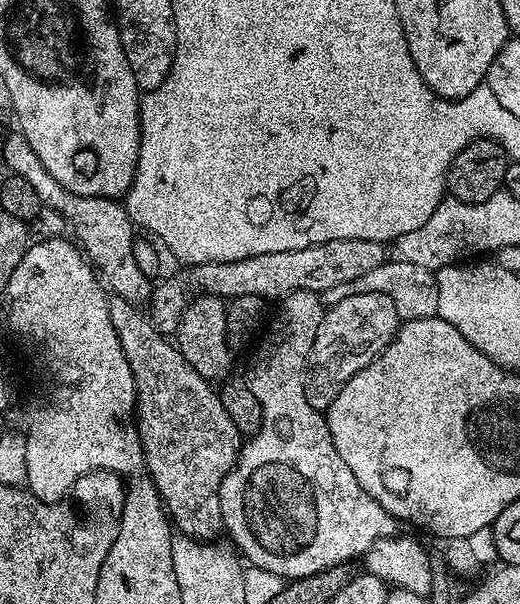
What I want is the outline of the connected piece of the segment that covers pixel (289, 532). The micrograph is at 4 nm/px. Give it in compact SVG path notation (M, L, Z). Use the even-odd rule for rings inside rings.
M297 290L282 297L277 307L279 313L275 320L279 325L256 350L245 373L249 390L253 390L257 402L261 402L263 429L239 449L234 468L221 482L219 501L226 535L231 535L230 543L238 549L242 559L248 565L256 564L275 576L287 576L283 578L293 581L334 564L354 561L354 556L362 557L379 539L396 535L397 521L364 490L357 478L353 478L353 470L345 466L345 458L337 454L326 415L317 411L309 399L305 369L325 311L320 293Z

